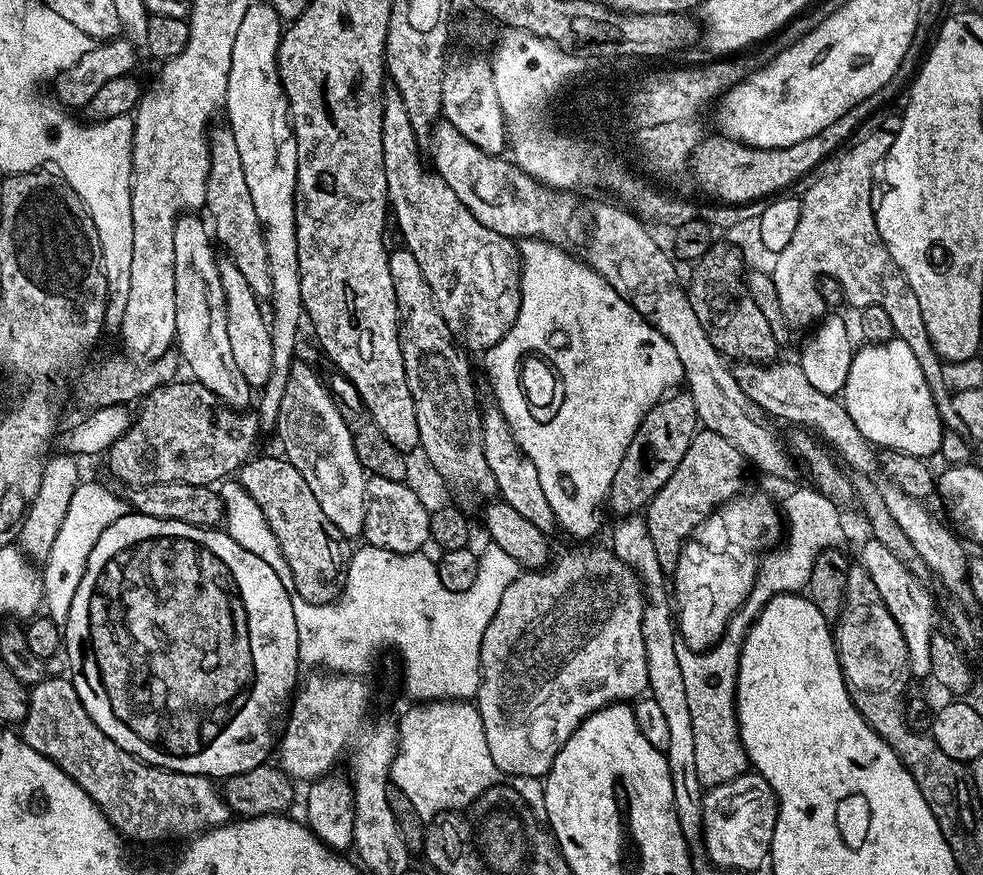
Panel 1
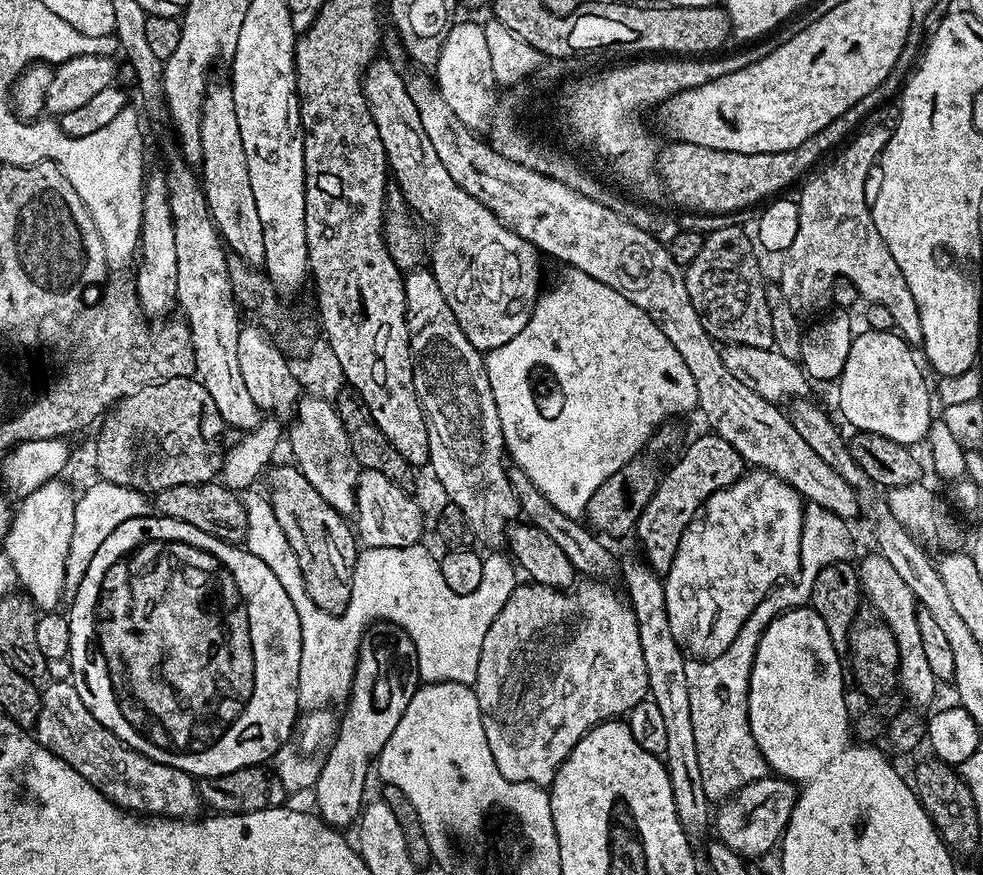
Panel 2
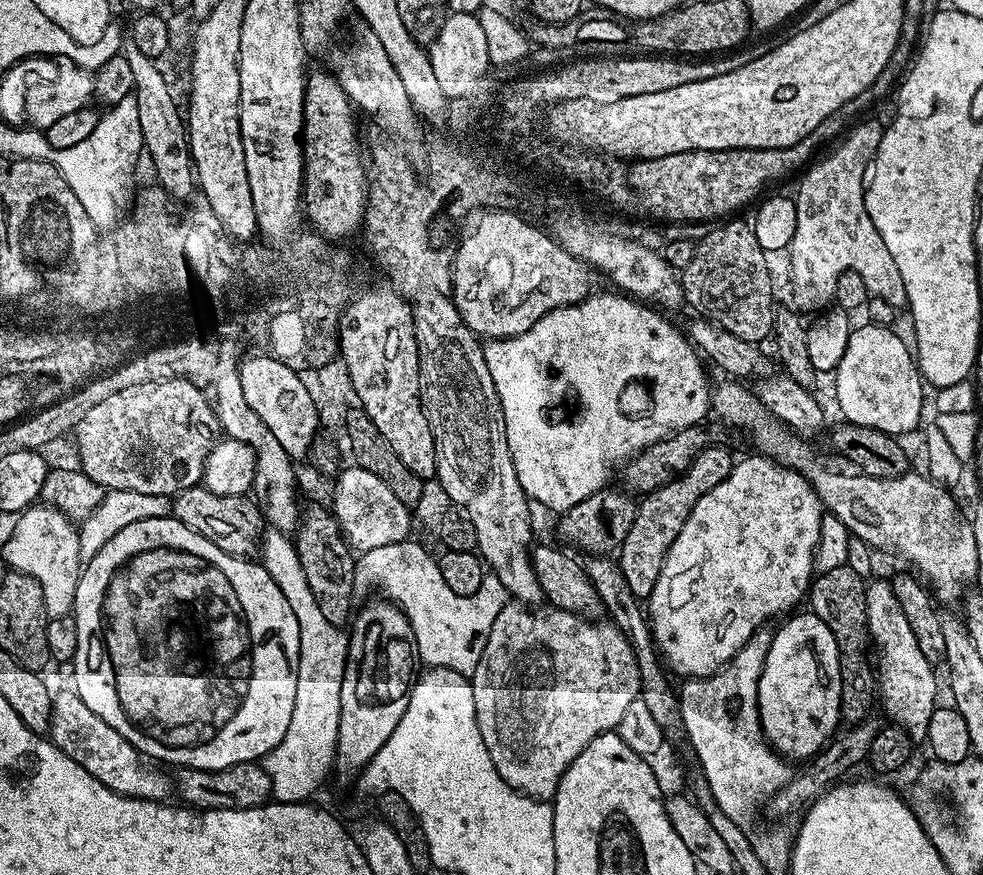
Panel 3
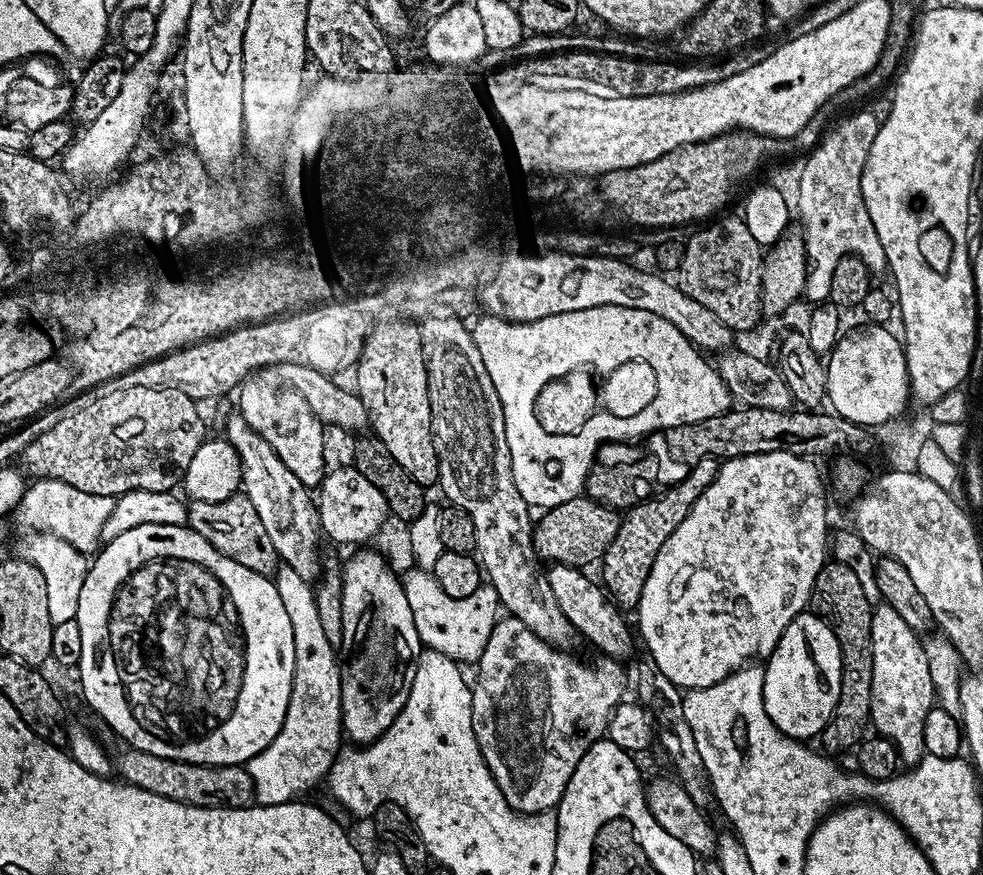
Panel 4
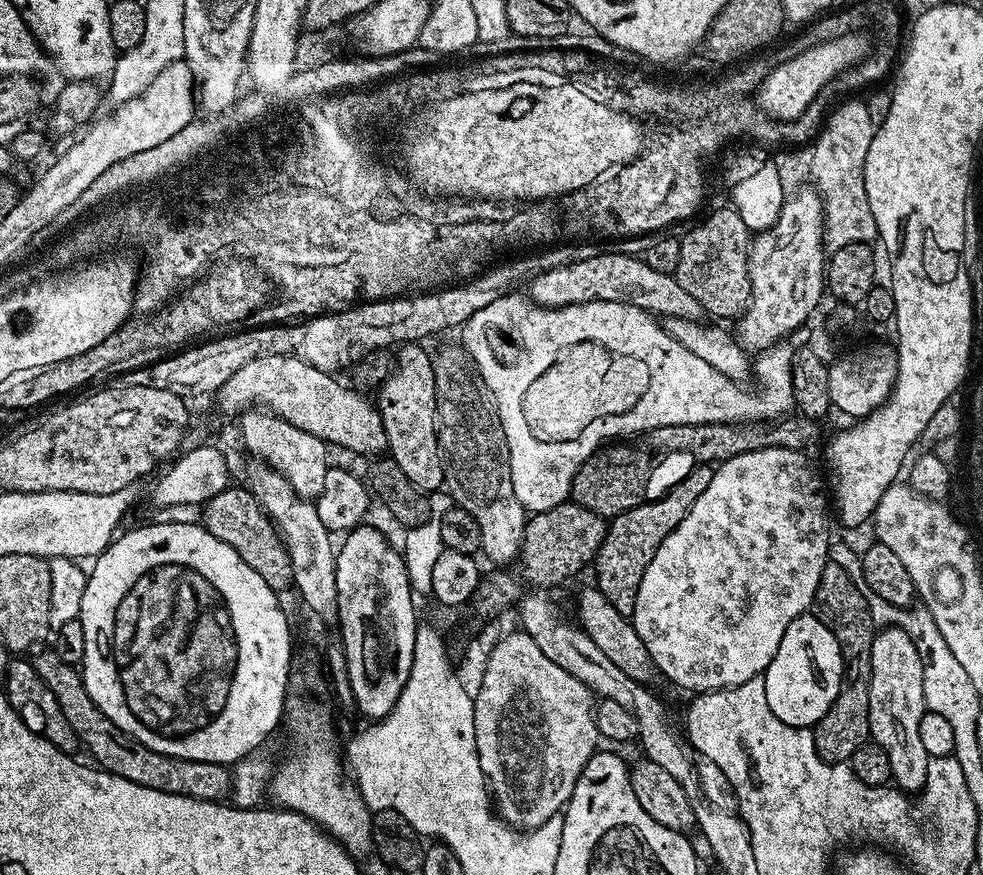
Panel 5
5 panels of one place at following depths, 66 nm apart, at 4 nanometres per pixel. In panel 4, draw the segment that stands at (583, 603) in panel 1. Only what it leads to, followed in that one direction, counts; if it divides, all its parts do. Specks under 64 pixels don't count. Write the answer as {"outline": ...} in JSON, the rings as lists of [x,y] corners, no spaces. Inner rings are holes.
{"outline":[[[505,615],[497,619],[486,642],[486,650],[482,650],[475,668],[476,682],[474,680],[471,685],[473,730],[482,758],[499,790],[515,812],[555,809],[578,762],[582,762],[582,754],[586,754],[589,746],[607,733],[608,721],[625,699],[626,672],[621,661],[600,658],[596,668],[592,664],[583,664],[575,660],[568,650],[561,650],[538,638],[538,634],[534,634],[530,626],[518,622],[518,618]]]}

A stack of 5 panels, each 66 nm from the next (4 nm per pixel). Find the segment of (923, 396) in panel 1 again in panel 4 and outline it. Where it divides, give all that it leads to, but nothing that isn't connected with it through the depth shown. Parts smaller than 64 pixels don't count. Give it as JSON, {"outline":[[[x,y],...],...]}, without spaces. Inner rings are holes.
{"outline":[[[866,324],[866,327],[860,330],[854,330],[848,334],[847,332],[843,333],[836,341],[834,348],[828,354],[825,368],[827,370],[827,403],[837,416],[844,417],[847,421],[852,421],[855,424],[860,424],[867,428],[874,428],[874,425],[884,424],[888,420],[900,415],[903,412],[906,404],[909,404],[911,388],[909,386],[908,367],[906,366],[903,341],[897,335],[895,337],[890,331],[892,330],[885,325]]]}

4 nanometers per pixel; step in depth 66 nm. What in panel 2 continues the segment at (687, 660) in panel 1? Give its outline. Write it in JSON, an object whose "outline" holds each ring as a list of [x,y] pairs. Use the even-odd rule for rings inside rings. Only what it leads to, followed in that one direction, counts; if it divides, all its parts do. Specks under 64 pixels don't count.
{"outline":[[[809,503],[804,509],[802,546],[800,547],[800,570],[791,582],[773,587],[768,595],[754,606],[750,618],[742,622],[738,638],[722,650],[713,660],[692,658],[684,665],[686,686],[690,690],[690,722],[694,722],[694,742],[698,742],[698,767],[702,769],[702,787],[709,801],[720,802],[736,795],[741,788],[763,780],[770,769],[764,755],[754,742],[748,717],[748,687],[750,670],[758,650],[758,642],[776,616],[790,608],[803,608],[812,599],[812,587],[822,568],[831,564],[851,561],[856,552],[852,541],[849,521],[822,506]]]}

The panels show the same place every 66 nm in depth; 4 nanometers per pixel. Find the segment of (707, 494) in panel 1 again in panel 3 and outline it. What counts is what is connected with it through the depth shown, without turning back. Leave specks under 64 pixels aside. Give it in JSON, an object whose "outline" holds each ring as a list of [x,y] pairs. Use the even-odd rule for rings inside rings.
{"outline":[[[723,443],[709,444],[694,458],[687,472],[647,493],[639,501],[634,526],[630,526],[630,534],[626,534],[618,549],[618,563],[626,578],[626,586],[630,586],[630,590],[638,598],[647,598],[652,592],[654,582],[662,570],[668,547],[674,542],[674,538],[678,538],[678,530],[682,530],[698,498],[714,490],[714,486],[718,486],[718,482],[722,482],[722,478],[730,474],[734,455],[732,456],[730,449],[724,447]]]}

